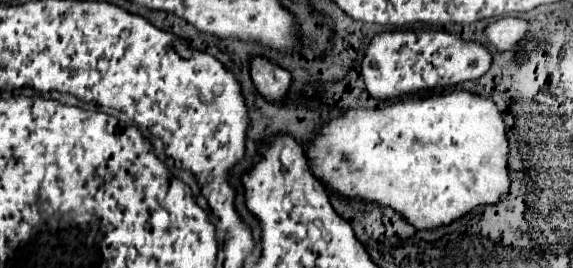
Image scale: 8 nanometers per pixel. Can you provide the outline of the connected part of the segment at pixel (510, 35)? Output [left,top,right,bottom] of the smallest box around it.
[486,18,528,50]

